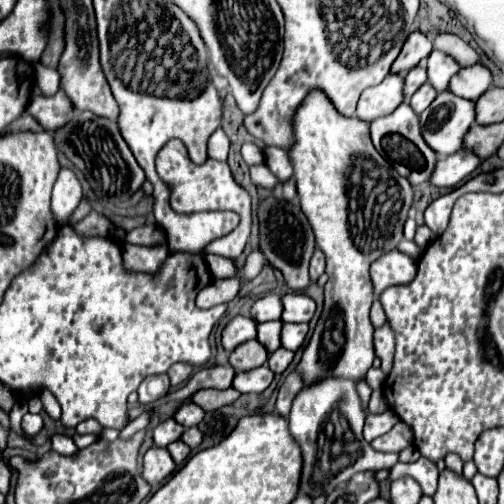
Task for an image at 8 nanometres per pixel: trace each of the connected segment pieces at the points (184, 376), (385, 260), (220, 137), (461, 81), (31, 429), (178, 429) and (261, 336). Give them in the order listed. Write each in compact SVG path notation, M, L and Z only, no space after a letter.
M174 364L174 366L168 370L168 378L170 378L172 388L182 386L182 384L190 378L192 370L194 370L194 368L192 368L190 364Z
M398 250L386 252L370 268L370 276L374 282L374 294L378 296L388 286L410 282L416 276L416 266L418 264L414 258L410 258Z
M218 128L210 140L208 140L208 156L210 158L216 158L216 160L226 160L228 156L228 136L224 134L222 128Z
M472 64L472 68L464 68L450 80L450 90L468 100L478 100L490 86L492 72L484 64Z
M25 414L22 418L21 427L26 434L30 434L30 436L34 436L34 434L38 434L40 430L42 430L42 426L44 426L44 420L42 420L42 416L40 414Z
M168 418L154 428L154 444L160 448L166 448L170 442L180 440L182 432L184 432L184 428L174 418Z
M280 320L258 324L258 342L272 354L276 348L282 346L280 332L282 332L282 322Z

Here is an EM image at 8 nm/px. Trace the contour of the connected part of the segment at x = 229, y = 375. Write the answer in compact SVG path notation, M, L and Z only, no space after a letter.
M210 366L210 368L202 368L202 370L196 372L196 374L186 382L186 386L182 386L180 390L174 390L174 392L168 393L156 402L148 405L138 405L136 408L132 408L132 410L130 410L130 420L134 420L134 418L137 418L148 408L155 409L159 405L169 401L188 399L188 396L192 396L194 392L198 392L198 390L202 390L202 388L226 390L226 388L230 388L234 374L236 374L236 372L234 372L230 366Z

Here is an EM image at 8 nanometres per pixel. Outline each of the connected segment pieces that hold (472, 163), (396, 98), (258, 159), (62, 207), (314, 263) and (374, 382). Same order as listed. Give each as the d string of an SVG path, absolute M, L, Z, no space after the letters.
M460 148L460 152L452 154L452 156L446 156L446 158L440 158L436 162L436 168L434 168L434 174L430 178L430 184L434 186L448 186L448 188L454 188L458 184L462 184L484 160L478 158L472 150L468 148Z
M400 72L400 74L388 74L380 84L366 88L358 100L358 118L372 122L380 116L386 116L390 112L394 112L400 102L404 102L404 76L408 72Z
M252 142L242 144L242 158L244 158L244 162L246 162L248 166L252 166L252 164L262 164L262 162L264 162L262 150L260 150L256 144L252 144Z
M62 166L52 190L52 212L56 212L54 216L60 222L60 226L68 222L68 216L74 212L80 198L82 198L82 186L76 174L70 168Z
M314 248L312 260L310 260L310 278L312 282L316 282L316 278L324 272L324 254L320 252L320 248Z
M370 368L368 374L366 374L366 382L372 390L380 390L382 388L382 382L384 382L384 372L380 368Z

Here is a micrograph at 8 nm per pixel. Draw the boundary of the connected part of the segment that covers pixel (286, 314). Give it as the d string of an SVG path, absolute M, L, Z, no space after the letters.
M286 294L282 298L284 304L284 312L282 312L282 320L284 322L310 322L314 312L316 312L316 304L310 296L306 294Z

